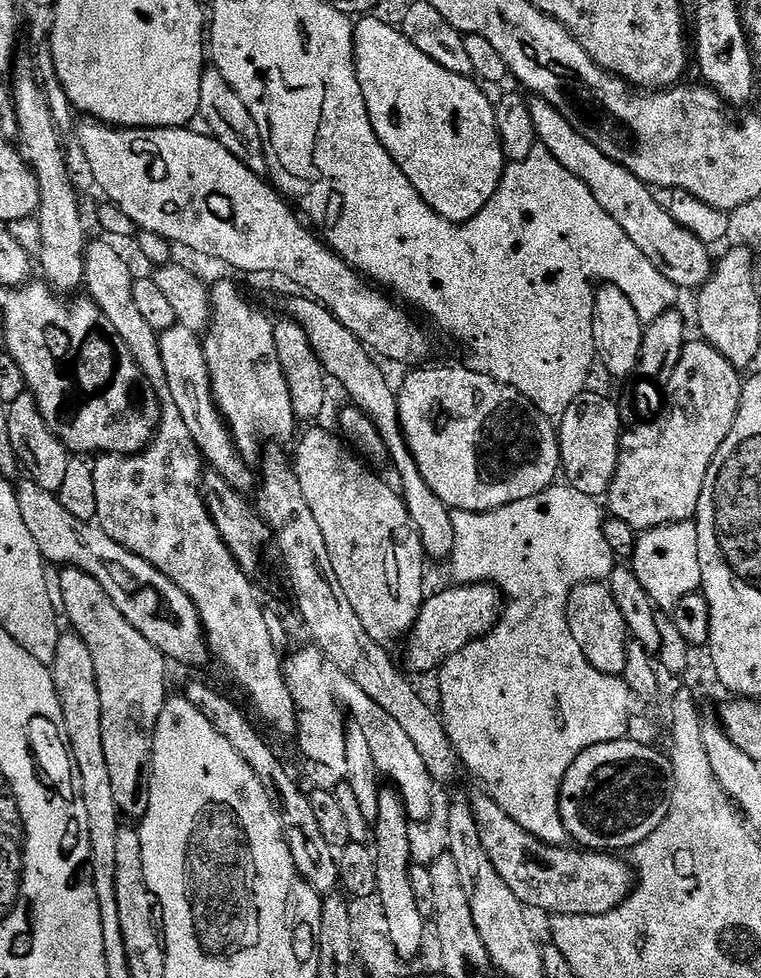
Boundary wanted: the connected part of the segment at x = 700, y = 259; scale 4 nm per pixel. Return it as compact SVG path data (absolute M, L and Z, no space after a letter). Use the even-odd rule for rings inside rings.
M536 98L527 105L530 118L533 119L536 139L570 174L574 174L594 194L598 206L614 218L623 230L656 265L658 270L680 290L685 288L701 289L710 282L714 273L714 256L710 254L709 245L698 239L692 232L679 225L668 212L667 207L659 205L653 196L653 189L644 184L628 168L612 161L598 146L594 146L584 136L583 131L575 128L553 104Z

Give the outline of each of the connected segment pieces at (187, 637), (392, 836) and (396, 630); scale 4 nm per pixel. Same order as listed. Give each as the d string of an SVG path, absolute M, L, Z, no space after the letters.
M27 478L21 479L16 488L22 519L26 521L26 527L30 529L34 542L38 542L38 550L42 550L45 561L49 565L60 564L59 566L77 568L90 574L90 578L94 578L94 582L98 582L98 586L102 586L102 590L106 590L106 594L110 594L110 602L114 602L114 606L118 606L118 610L122 610L122 618L126 618L126 622L130 622L130 626L134 626L134 630L138 630L138 634L142 634L142 638L146 638L153 646L158 646L158 650L169 661L177 660L180 664L200 668L207 660L210 660L210 640L204 634L205 624L200 620L198 610L191 598L170 578L155 569L150 562L146 562L138 554L132 553L126 546L120 545L110 538L110 535L104 533L95 523L80 521L70 514L70 511L66 510L60 501L59 495L49 492L44 496L46 492L33 480Z
M384 788L379 794L379 812L374 823L374 853L376 858L376 893L382 900L391 938L392 948L398 951L400 958L413 959L419 955L421 944L426 939L424 916L418 902L418 896L412 882L410 866L413 857L410 846L410 821L404 801L395 789Z
M334 442L328 448L304 448L302 494L306 494L306 502L310 502L310 510L314 510L314 519L322 529L322 538L326 538L326 550L330 553L334 574L346 598L354 606L363 629L374 642L393 646L399 640L401 643L411 632L420 607L424 605L426 549L415 522L411 520L403 495L396 488L392 489L382 477L375 476L363 464L365 461L347 443L344 444Z

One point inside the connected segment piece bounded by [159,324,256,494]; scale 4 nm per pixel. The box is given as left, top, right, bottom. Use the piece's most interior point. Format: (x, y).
(182, 350)

